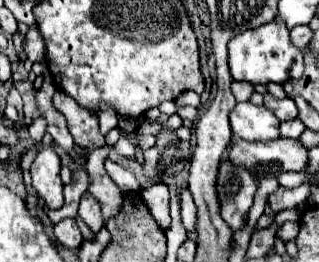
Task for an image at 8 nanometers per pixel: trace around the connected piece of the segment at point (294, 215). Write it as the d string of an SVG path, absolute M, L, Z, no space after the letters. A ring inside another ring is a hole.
M295 207L293 209L287 209L287 210L284 210L284 211L281 211L280 213L278 213L275 216L273 224L281 226L282 224L284 224L287 221L298 222L298 221L300 221L300 218L301 218L301 212L297 207Z

